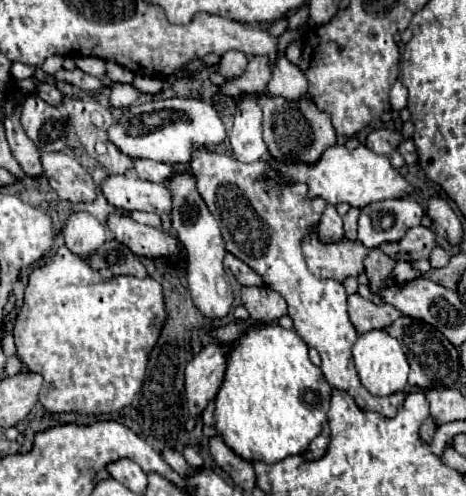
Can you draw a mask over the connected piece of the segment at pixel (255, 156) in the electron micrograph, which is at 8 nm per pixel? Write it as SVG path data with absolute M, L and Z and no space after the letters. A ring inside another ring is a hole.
M249 94L247 100L237 104L235 124L229 134L233 156L241 162L257 162L267 154L261 130L261 108L255 102L257 94Z

